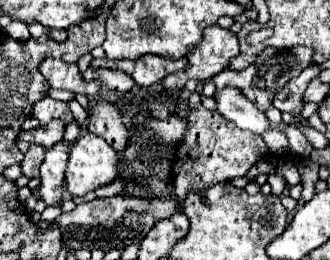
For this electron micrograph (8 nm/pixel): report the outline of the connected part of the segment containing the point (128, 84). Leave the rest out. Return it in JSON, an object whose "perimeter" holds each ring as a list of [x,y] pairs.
{"perimeter":[[[89,68],[87,72],[83,72],[83,76],[91,78],[91,80],[93,78],[99,80],[101,84],[105,84],[109,90],[113,90],[117,94],[125,94],[135,86],[135,82],[129,74],[123,74],[119,70],[109,70],[109,68]]]}

